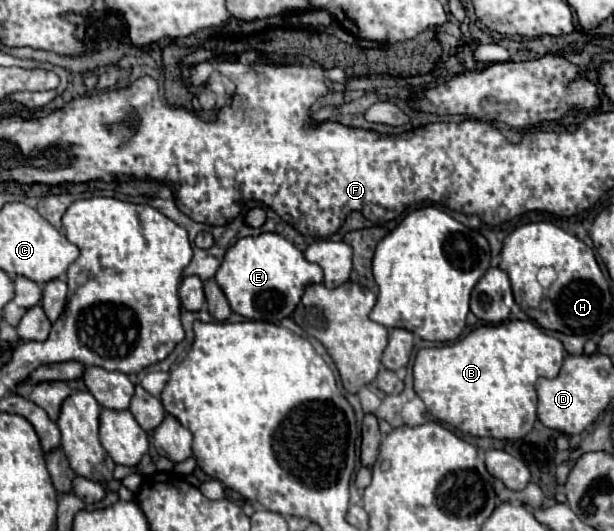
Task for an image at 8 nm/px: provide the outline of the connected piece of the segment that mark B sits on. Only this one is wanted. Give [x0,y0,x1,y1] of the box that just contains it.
[414,321,562,439]

